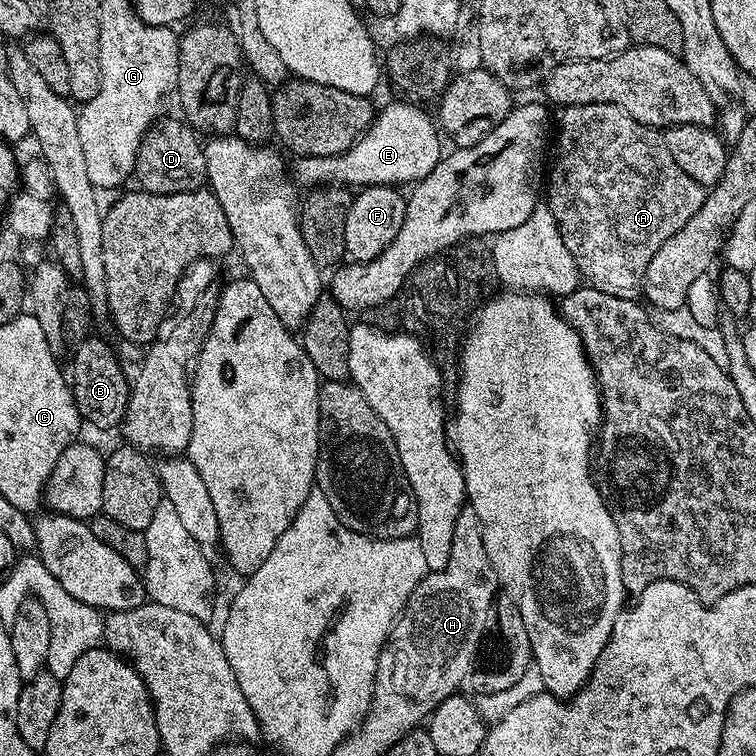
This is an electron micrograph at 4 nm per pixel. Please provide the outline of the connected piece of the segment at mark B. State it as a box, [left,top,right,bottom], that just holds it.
[70,338,130,428]

